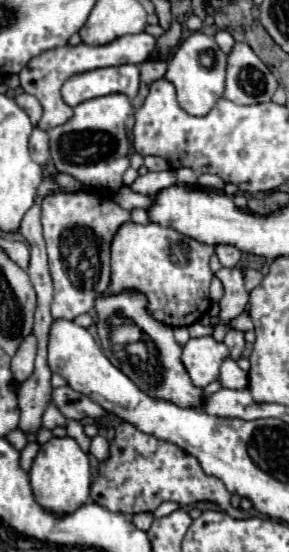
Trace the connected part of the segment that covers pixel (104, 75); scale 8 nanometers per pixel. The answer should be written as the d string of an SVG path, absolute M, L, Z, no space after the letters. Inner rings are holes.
M124 64L124 66L112 66L112 68L98 68L84 74L78 74L76 78L70 78L64 84L62 98L70 106L78 106L84 100L106 96L106 94L126 94L128 98L134 98L138 92L138 66Z

